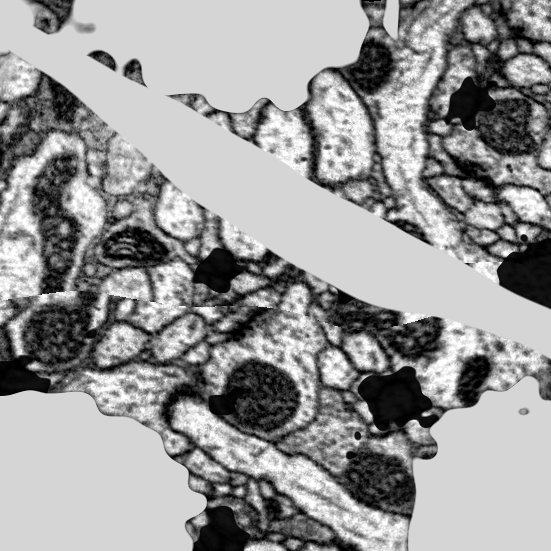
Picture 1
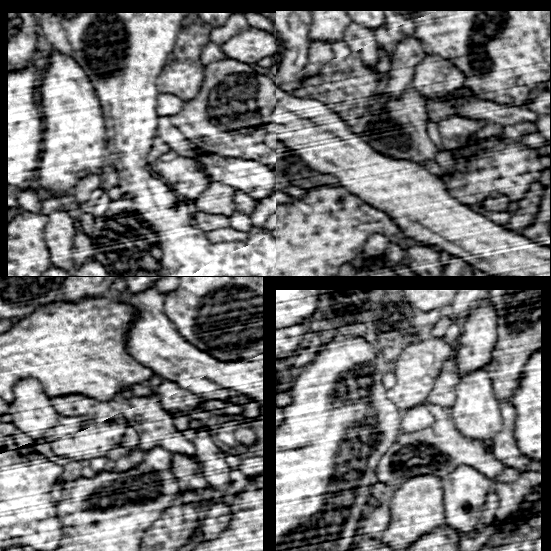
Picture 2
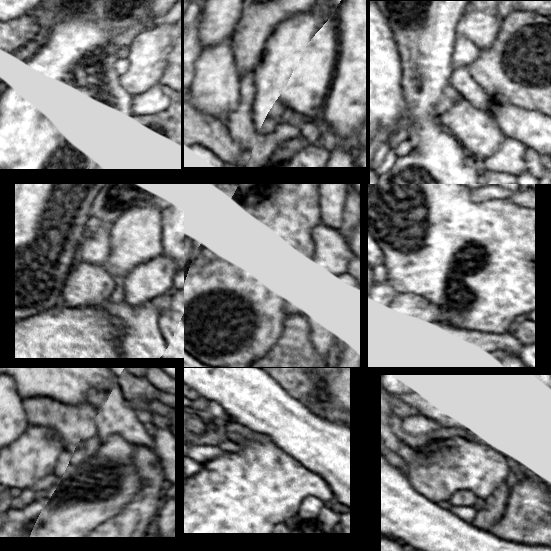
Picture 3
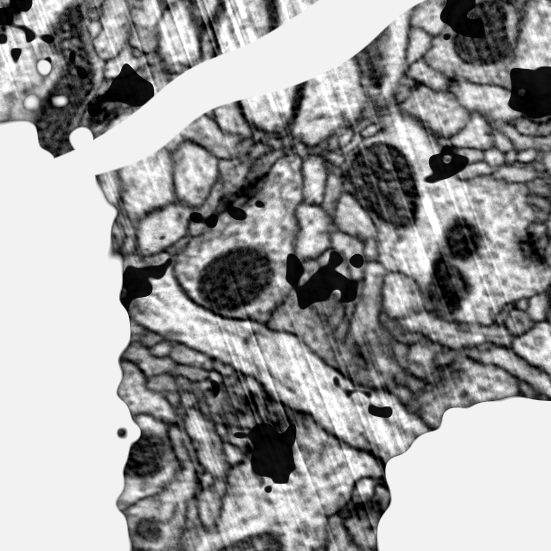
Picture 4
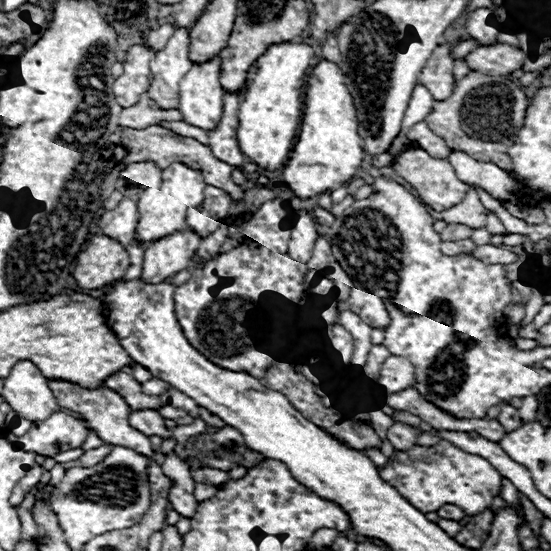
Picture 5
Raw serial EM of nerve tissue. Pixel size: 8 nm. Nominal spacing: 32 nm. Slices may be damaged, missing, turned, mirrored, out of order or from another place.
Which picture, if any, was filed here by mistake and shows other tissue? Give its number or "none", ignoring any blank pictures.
none

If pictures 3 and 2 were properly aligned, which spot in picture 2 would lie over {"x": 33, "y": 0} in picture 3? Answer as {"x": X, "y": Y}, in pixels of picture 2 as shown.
{"x": 305, "y": 308}

